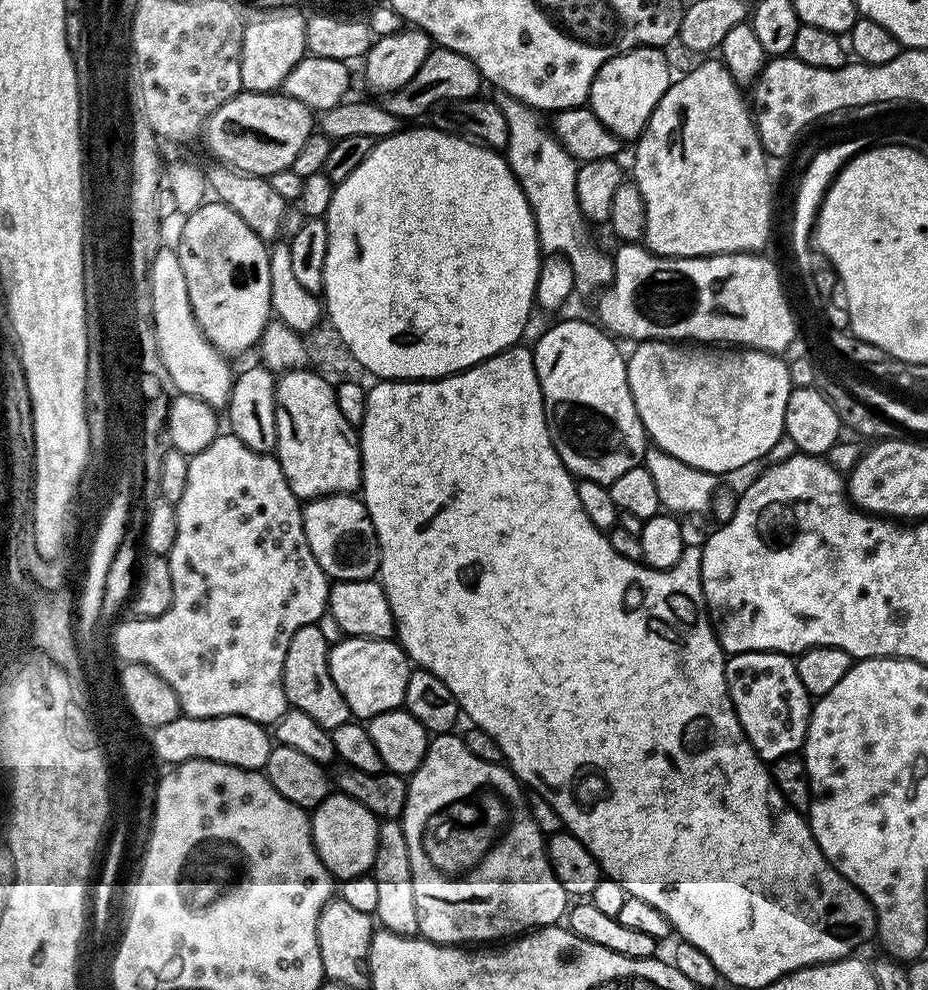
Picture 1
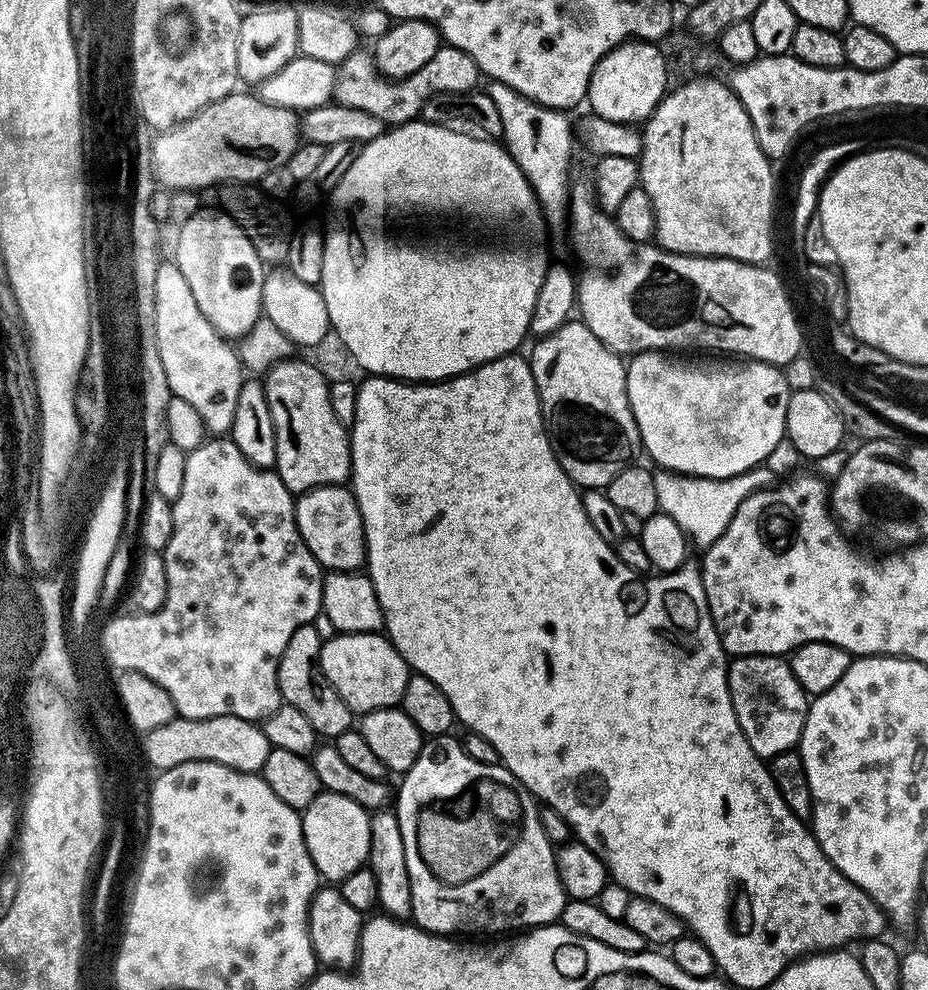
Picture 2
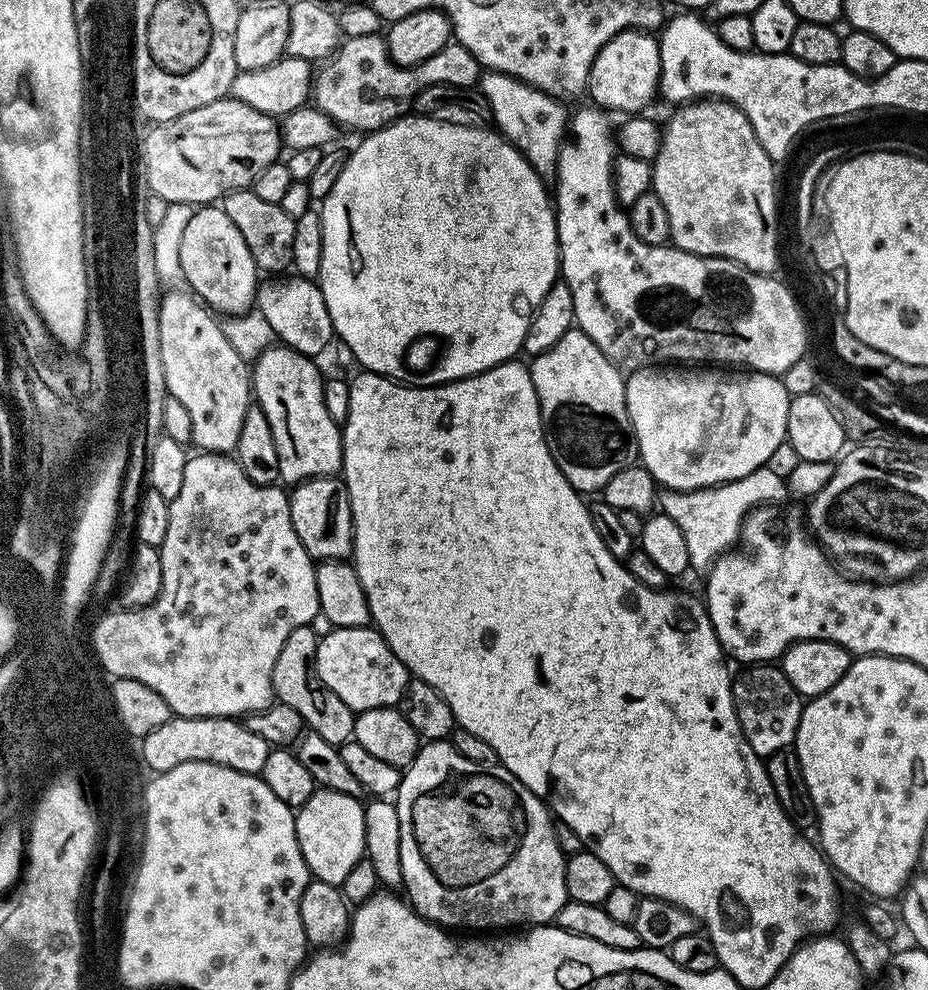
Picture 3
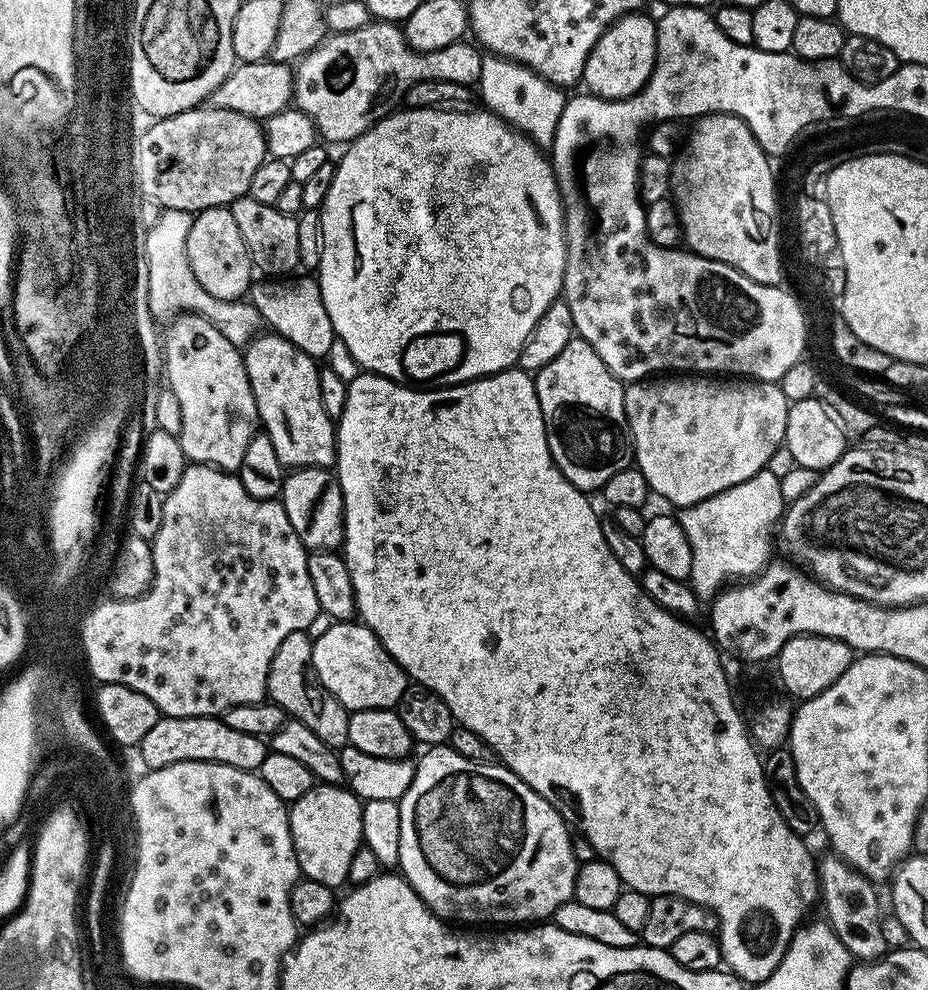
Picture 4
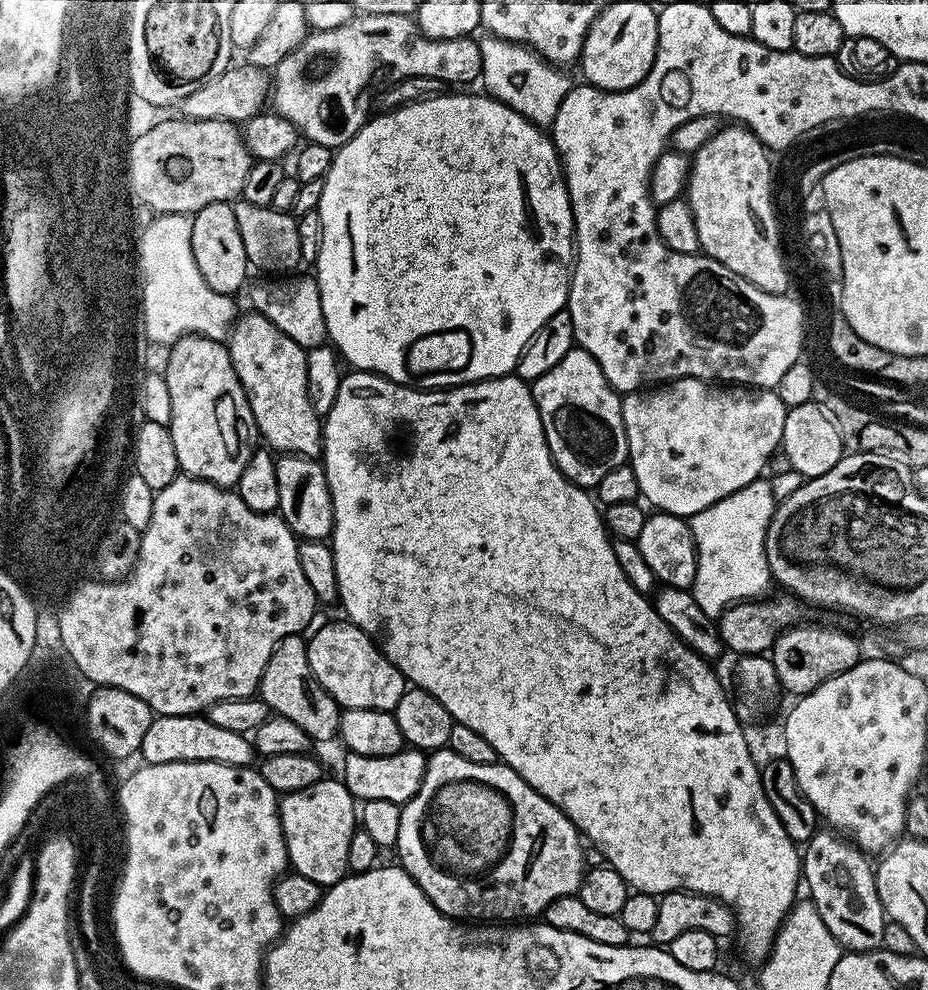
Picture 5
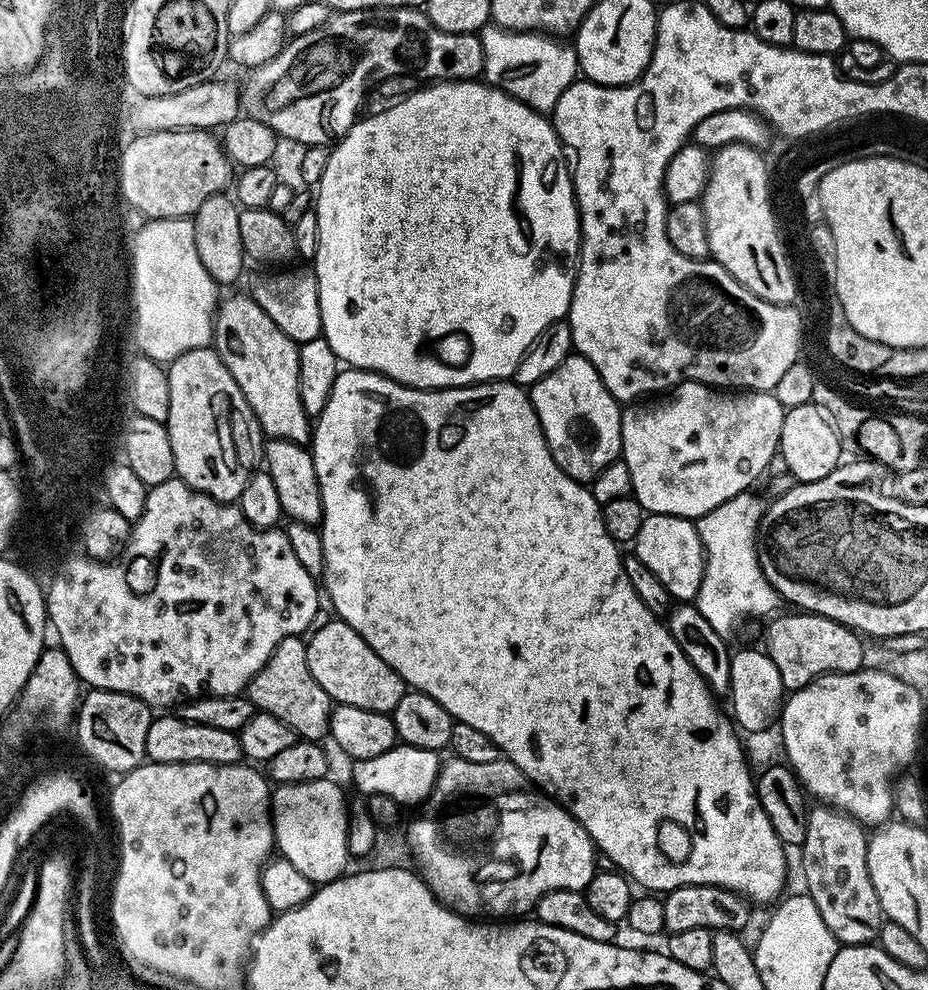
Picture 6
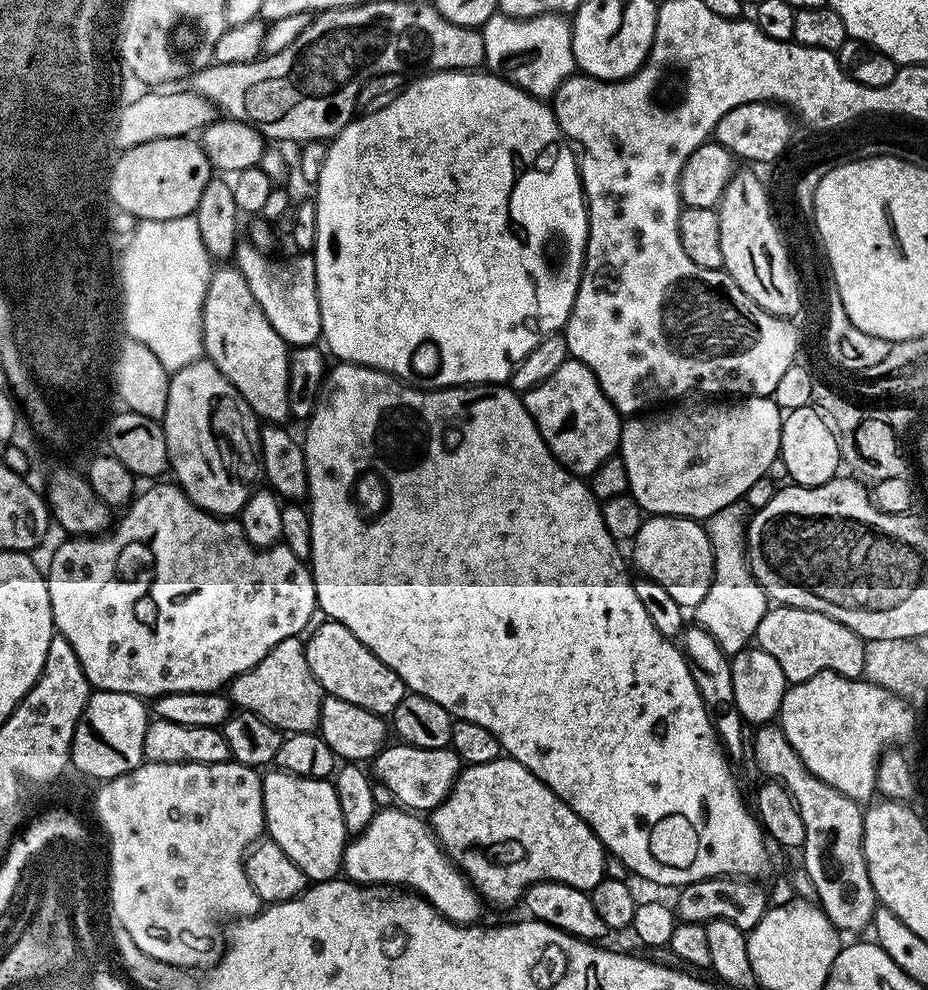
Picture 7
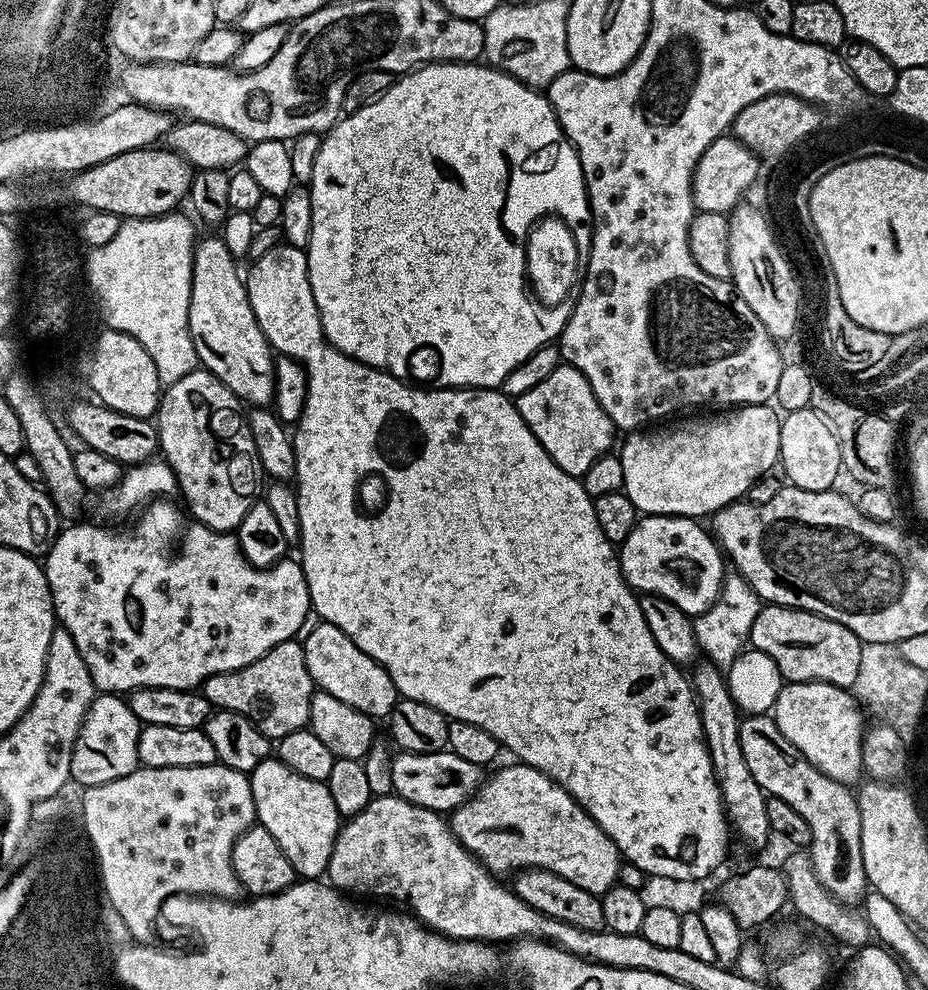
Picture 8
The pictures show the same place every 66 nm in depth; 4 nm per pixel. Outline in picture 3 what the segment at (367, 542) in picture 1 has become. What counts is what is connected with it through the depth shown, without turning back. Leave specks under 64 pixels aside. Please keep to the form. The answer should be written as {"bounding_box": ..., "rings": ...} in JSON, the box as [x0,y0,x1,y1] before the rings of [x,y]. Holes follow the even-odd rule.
{"bounding_box":[288,476,352,561],"rings":[[[313,476],[310,480],[301,480],[291,489],[288,501],[294,534],[298,534],[298,542],[306,546],[313,561],[348,560],[351,557],[352,511],[343,479],[336,476]]]}

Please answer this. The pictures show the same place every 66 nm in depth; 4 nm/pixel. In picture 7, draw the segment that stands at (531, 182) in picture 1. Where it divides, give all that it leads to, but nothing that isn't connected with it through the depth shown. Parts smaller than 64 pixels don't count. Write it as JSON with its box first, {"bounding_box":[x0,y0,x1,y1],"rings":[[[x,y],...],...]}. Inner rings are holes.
{"bounding_box":[482,14,577,98],"rings":[[[497,14],[482,26],[484,64],[487,71],[504,77],[523,92],[537,98],[552,98],[569,76],[577,71],[572,49],[572,25],[564,14],[545,14],[516,20]]]}

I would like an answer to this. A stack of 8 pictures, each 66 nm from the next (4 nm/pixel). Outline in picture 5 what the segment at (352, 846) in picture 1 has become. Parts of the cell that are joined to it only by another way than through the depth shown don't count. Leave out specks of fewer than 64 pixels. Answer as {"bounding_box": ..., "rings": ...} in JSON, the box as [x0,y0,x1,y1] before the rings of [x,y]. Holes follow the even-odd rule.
{"bounding_box":[279,778,358,886],"rings":[[[325,778],[314,782],[314,786],[306,786],[306,790],[294,790],[283,793],[279,797],[280,825],[286,842],[289,865],[310,882],[318,882],[322,886],[337,884],[349,875],[348,855],[350,854],[350,838],[358,831],[358,801],[350,794],[343,779]]]}

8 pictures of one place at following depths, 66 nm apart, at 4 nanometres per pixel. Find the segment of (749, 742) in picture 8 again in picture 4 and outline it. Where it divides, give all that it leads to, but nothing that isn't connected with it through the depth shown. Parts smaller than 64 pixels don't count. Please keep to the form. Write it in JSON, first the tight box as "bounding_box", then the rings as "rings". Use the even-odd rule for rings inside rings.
{"bounding_box":[816,854,889,961],"rings":[[[828,854],[816,866],[816,877],[820,879],[819,899],[824,900],[826,922],[838,934],[842,946],[857,961],[878,960],[889,951],[886,938],[882,935],[882,911],[876,897],[877,885],[868,880],[856,868],[835,854]]]}

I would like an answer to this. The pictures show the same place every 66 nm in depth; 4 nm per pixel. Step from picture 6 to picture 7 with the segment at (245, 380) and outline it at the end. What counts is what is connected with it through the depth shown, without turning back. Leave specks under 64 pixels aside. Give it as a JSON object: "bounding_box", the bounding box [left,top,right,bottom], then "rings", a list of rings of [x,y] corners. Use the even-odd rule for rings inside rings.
{"bounding_box":[202,267,289,426],"rings":[[[217,267],[208,282],[206,298],[202,306],[202,338],[204,339],[204,356],[238,390],[240,397],[252,408],[261,421],[271,422],[277,426],[289,419],[288,410],[288,354],[289,345],[270,326],[270,318],[262,314],[262,306],[254,302],[254,294],[250,294],[250,286],[246,286],[246,278],[239,267]]]}

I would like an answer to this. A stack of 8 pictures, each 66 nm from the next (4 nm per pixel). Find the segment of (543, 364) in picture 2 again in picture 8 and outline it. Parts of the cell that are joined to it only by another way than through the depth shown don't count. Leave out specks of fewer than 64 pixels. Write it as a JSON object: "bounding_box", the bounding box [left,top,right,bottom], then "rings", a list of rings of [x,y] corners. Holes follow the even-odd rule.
{"bounding_box":[515,362,612,478],"rings":[[[561,362],[538,386],[526,390],[526,394],[515,397],[517,410],[522,414],[526,426],[542,442],[542,450],[550,454],[550,458],[566,474],[583,478],[586,470],[598,462],[598,458],[609,455],[612,448],[612,419],[602,410],[590,382],[586,382],[586,374],[574,366]]]}

